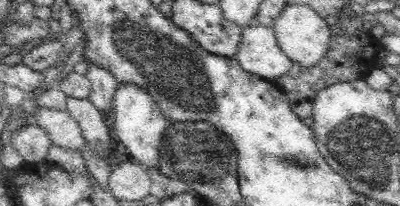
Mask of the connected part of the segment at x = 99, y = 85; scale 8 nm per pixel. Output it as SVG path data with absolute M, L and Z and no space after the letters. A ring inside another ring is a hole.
M87 57L84 61L87 64L84 75L88 78L91 88L89 101L108 119L108 117L112 117L111 104L116 87L119 85L118 80L107 69L96 65Z

